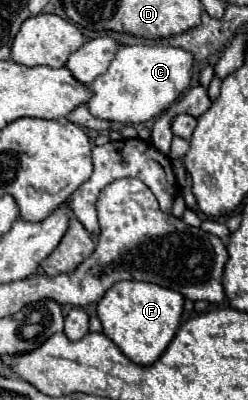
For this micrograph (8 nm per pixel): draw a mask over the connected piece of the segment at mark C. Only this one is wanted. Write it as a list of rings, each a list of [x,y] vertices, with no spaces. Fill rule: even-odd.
[[[124,45],[118,49],[108,71],[100,75],[90,89],[94,97],[86,103],[98,119],[118,123],[146,123],[166,111],[188,89],[192,81],[194,57],[182,47],[168,45]]]

